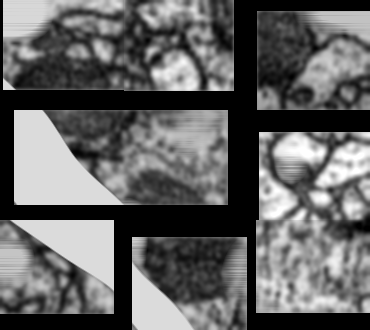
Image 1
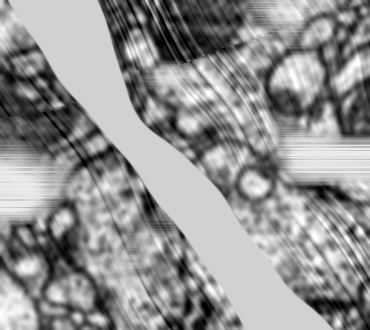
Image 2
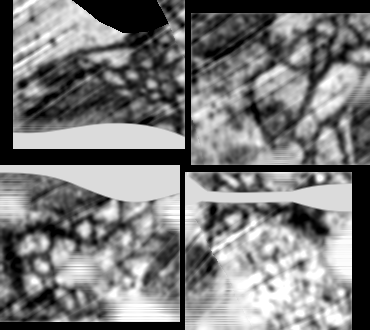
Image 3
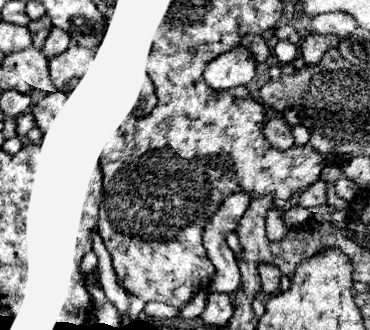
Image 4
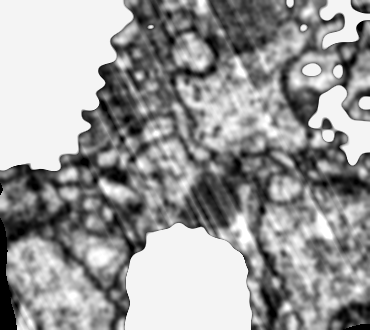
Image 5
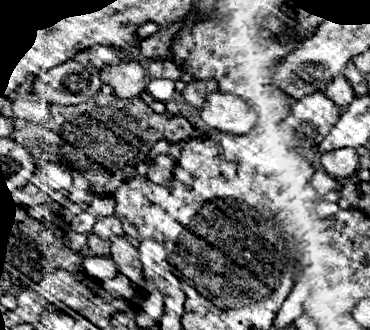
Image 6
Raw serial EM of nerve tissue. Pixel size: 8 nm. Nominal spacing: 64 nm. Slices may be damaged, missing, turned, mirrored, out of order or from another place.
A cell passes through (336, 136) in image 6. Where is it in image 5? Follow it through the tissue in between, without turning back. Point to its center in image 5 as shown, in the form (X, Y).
(369, 67)

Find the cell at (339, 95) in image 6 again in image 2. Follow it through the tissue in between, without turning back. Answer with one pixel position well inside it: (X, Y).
(321, 29)

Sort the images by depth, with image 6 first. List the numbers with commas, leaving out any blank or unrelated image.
6, 4, 1, 3, 5, 2

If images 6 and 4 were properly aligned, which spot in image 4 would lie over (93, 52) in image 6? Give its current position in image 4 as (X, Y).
(348, 16)

